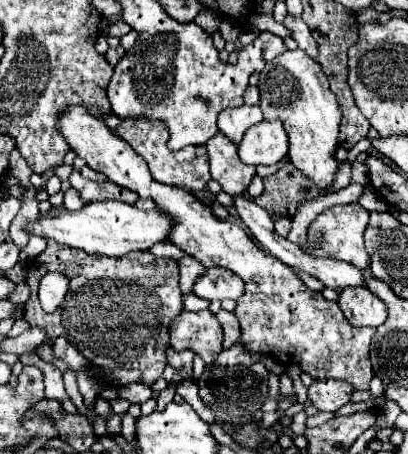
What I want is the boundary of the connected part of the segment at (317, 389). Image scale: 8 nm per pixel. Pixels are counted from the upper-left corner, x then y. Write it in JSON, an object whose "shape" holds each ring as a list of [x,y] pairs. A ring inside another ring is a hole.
{"shape":[[[326,378],[314,380],[314,384],[308,388],[308,398],[316,408],[336,412],[338,408],[342,408],[352,400],[352,392],[354,386],[348,386],[348,382]]]}

